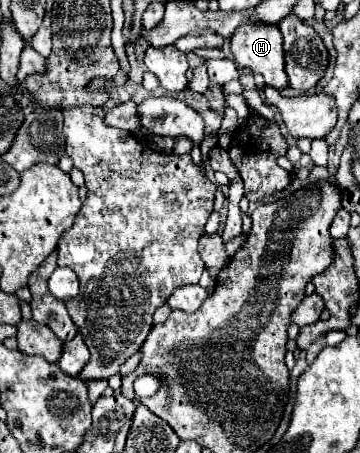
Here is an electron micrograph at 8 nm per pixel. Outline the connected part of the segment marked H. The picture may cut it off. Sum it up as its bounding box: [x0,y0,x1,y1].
[230,23,288,89]

